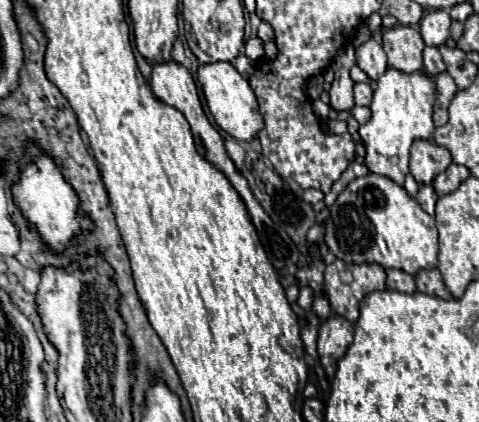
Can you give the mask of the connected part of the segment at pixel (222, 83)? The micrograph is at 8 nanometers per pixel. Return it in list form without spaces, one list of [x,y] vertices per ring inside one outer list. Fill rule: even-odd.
[[[230,62],[202,64],[198,68],[198,82],[202,86],[202,92],[204,92],[208,110],[212,112],[216,124],[224,132],[228,132],[236,140],[252,140],[252,138],[256,138],[258,130],[264,126],[262,116],[258,112],[256,96],[254,96],[252,88],[250,88],[248,80],[244,80]]]

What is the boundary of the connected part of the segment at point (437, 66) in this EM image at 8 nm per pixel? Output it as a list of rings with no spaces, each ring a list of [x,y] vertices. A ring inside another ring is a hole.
[[[426,46],[424,52],[422,52],[422,56],[424,56],[424,68],[426,68],[426,72],[438,74],[438,72],[446,70],[446,66],[442,62],[442,56],[440,56],[440,50],[436,46]]]

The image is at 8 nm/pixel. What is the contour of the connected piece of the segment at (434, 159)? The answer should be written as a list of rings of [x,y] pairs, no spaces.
[[[416,140],[410,150],[410,174],[418,184],[432,184],[452,164],[450,152],[434,142]]]

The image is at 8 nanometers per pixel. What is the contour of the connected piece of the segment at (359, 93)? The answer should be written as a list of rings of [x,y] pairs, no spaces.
[[[354,84],[354,102],[356,106],[370,106],[372,88],[370,84]]]

